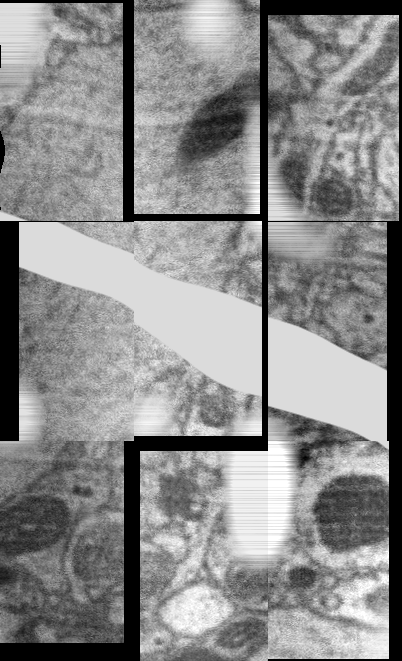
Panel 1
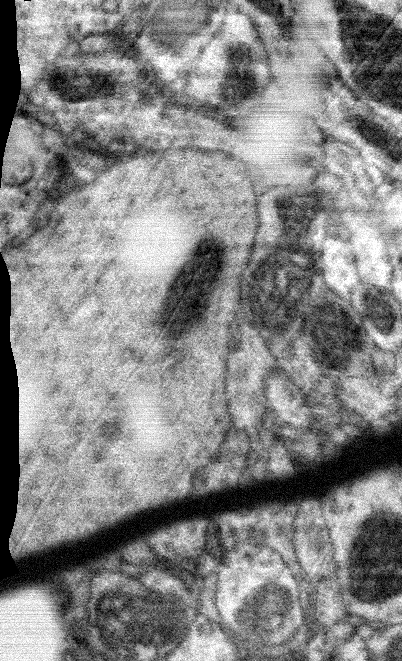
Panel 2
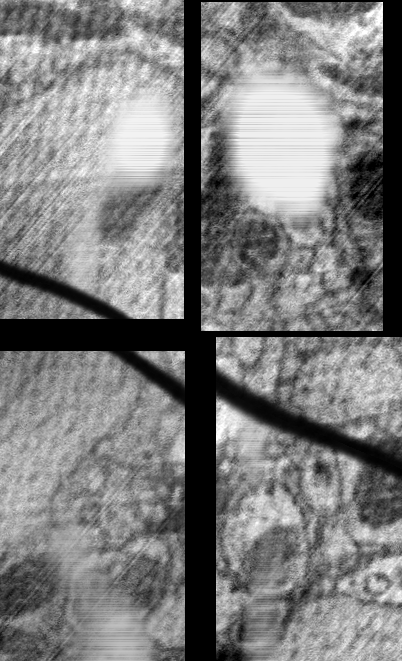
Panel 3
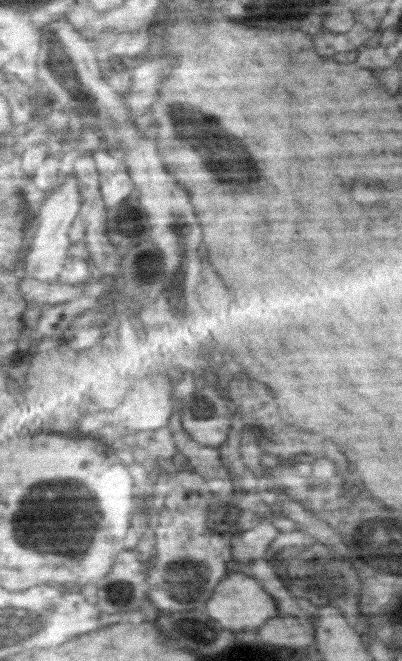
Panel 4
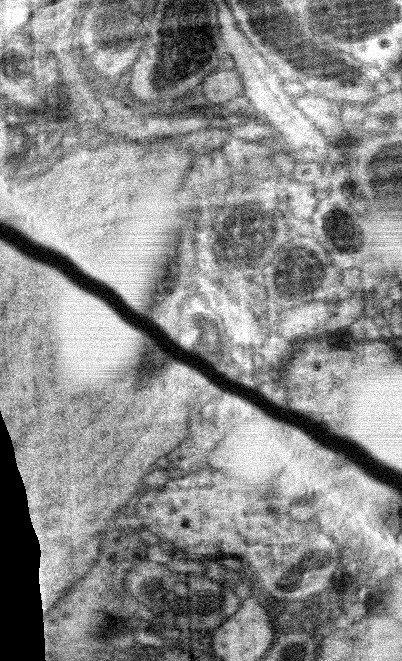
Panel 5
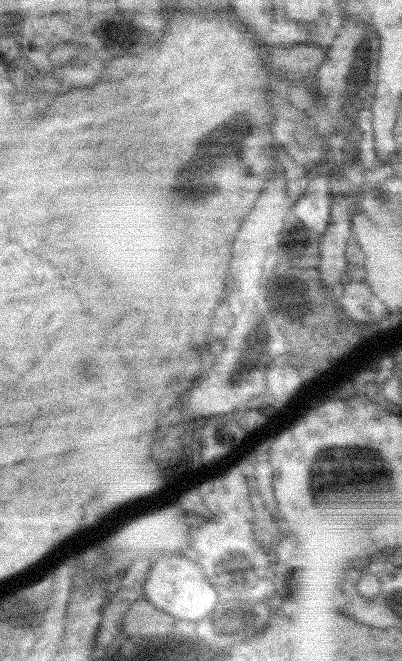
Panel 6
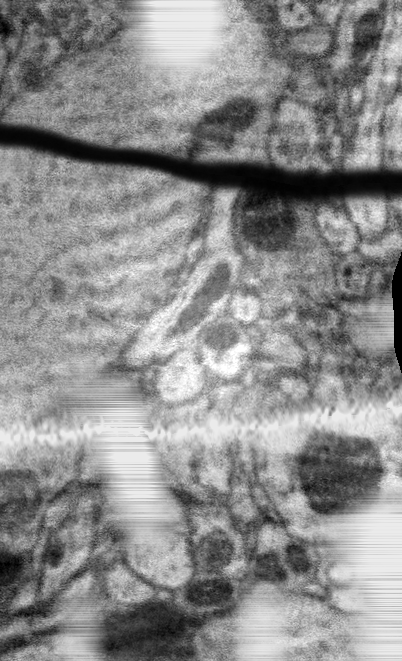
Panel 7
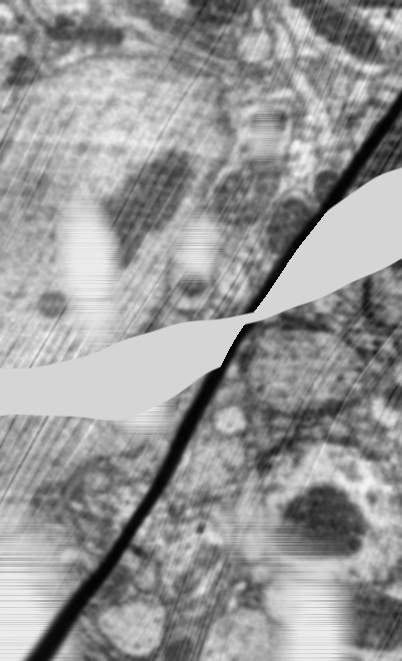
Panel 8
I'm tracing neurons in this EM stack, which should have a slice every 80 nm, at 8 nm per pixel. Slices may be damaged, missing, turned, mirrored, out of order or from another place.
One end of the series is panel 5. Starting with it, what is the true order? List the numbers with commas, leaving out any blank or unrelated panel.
5, 8, 2, 3, 1, 4, 6, 7

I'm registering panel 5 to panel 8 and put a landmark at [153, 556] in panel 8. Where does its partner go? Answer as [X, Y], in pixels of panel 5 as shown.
[253, 556]

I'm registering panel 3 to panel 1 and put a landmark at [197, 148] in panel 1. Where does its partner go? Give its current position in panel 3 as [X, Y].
[127, 200]

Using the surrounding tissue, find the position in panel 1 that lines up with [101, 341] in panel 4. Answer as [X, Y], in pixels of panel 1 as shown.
[356, 290]

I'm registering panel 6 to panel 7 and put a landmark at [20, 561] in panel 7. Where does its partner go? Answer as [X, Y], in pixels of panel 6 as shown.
[43, 596]

